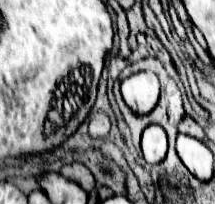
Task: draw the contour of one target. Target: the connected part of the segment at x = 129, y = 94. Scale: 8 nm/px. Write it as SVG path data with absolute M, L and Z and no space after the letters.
M151 71L135 73L121 81L121 97L135 115L147 115L153 111L159 99L159 79Z

